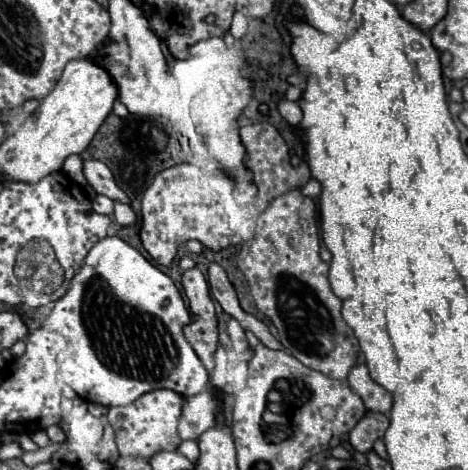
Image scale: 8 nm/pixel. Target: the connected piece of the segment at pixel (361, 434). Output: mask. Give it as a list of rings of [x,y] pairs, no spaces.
[[[365,413],[365,417],[353,427],[349,433],[349,443],[355,451],[369,453],[373,449],[373,443],[383,437],[385,429],[389,427],[389,417],[385,413]]]

